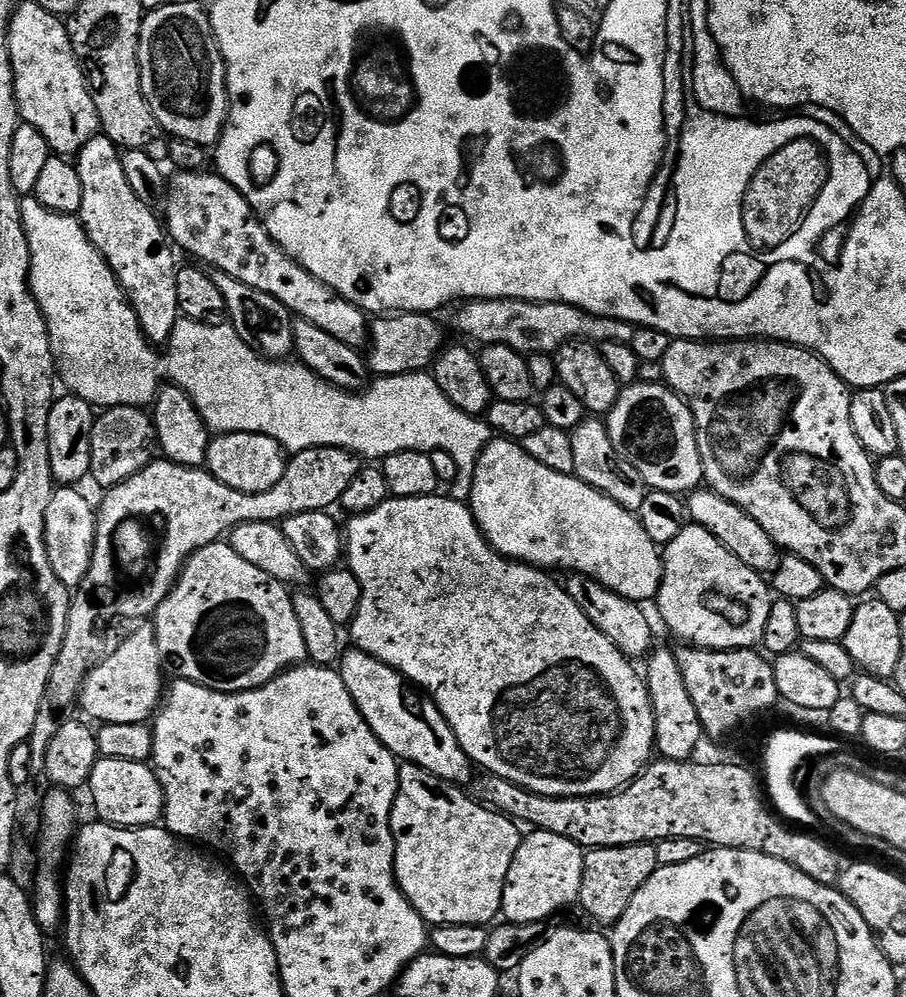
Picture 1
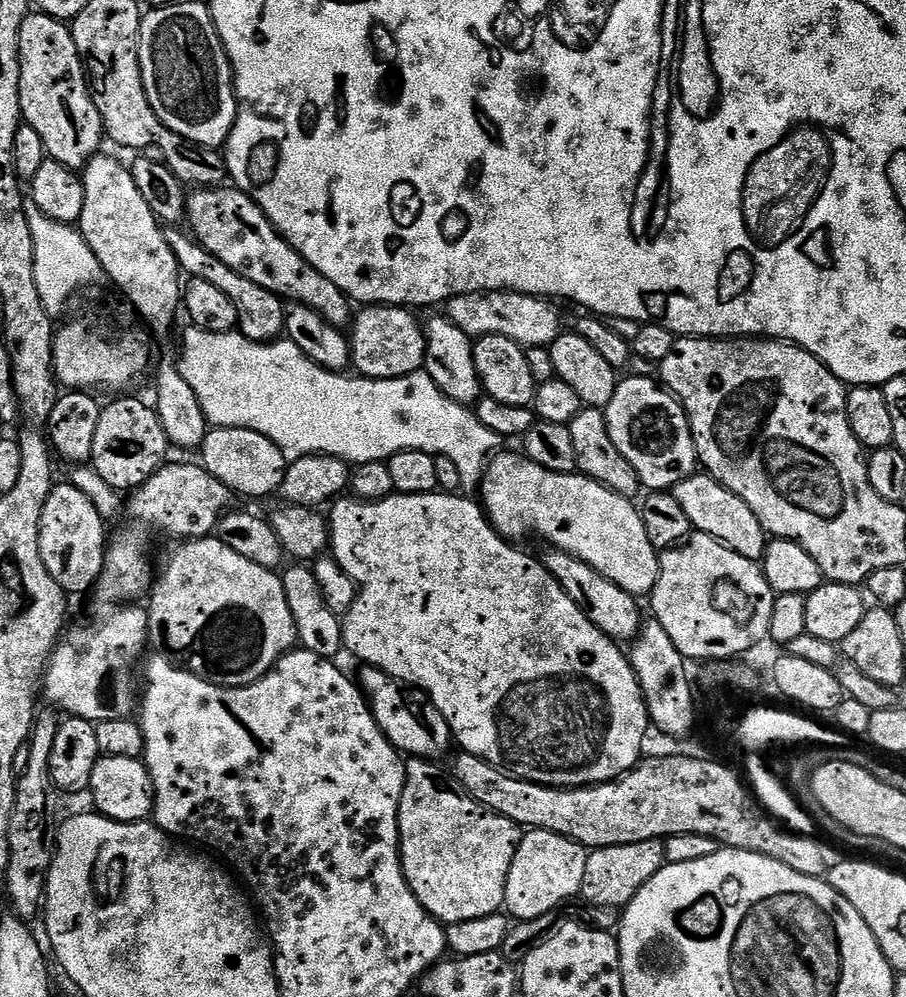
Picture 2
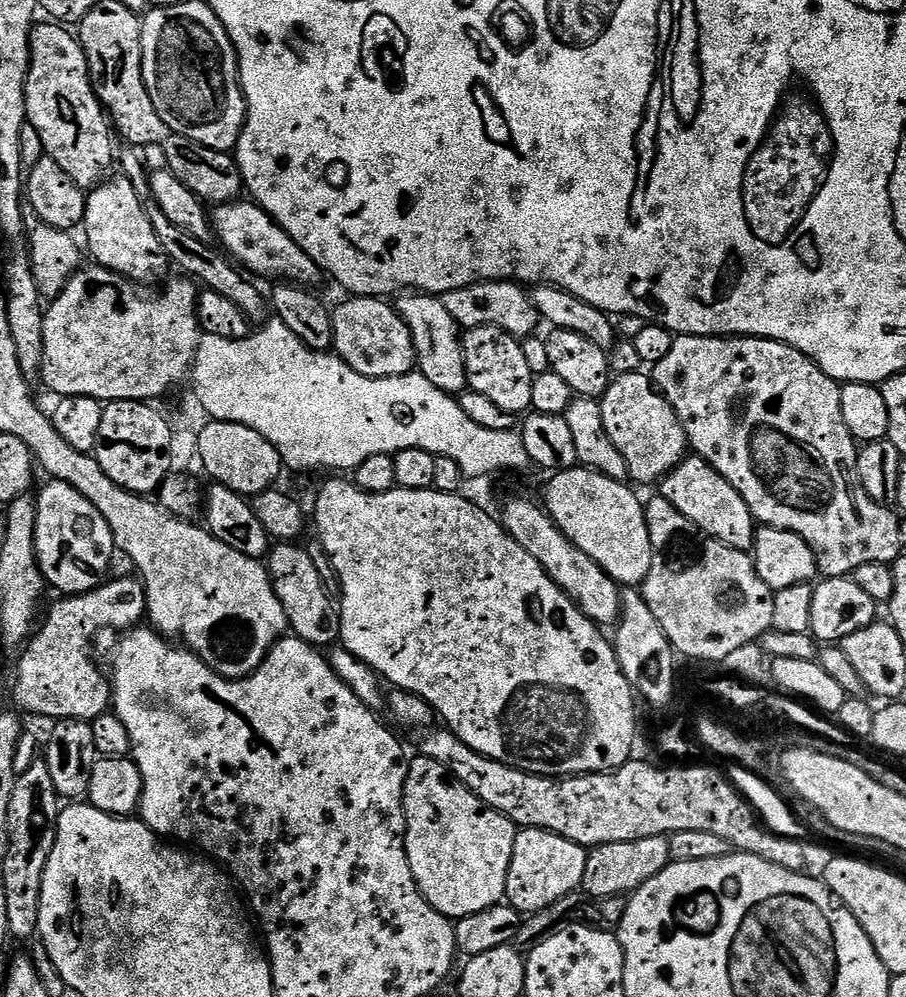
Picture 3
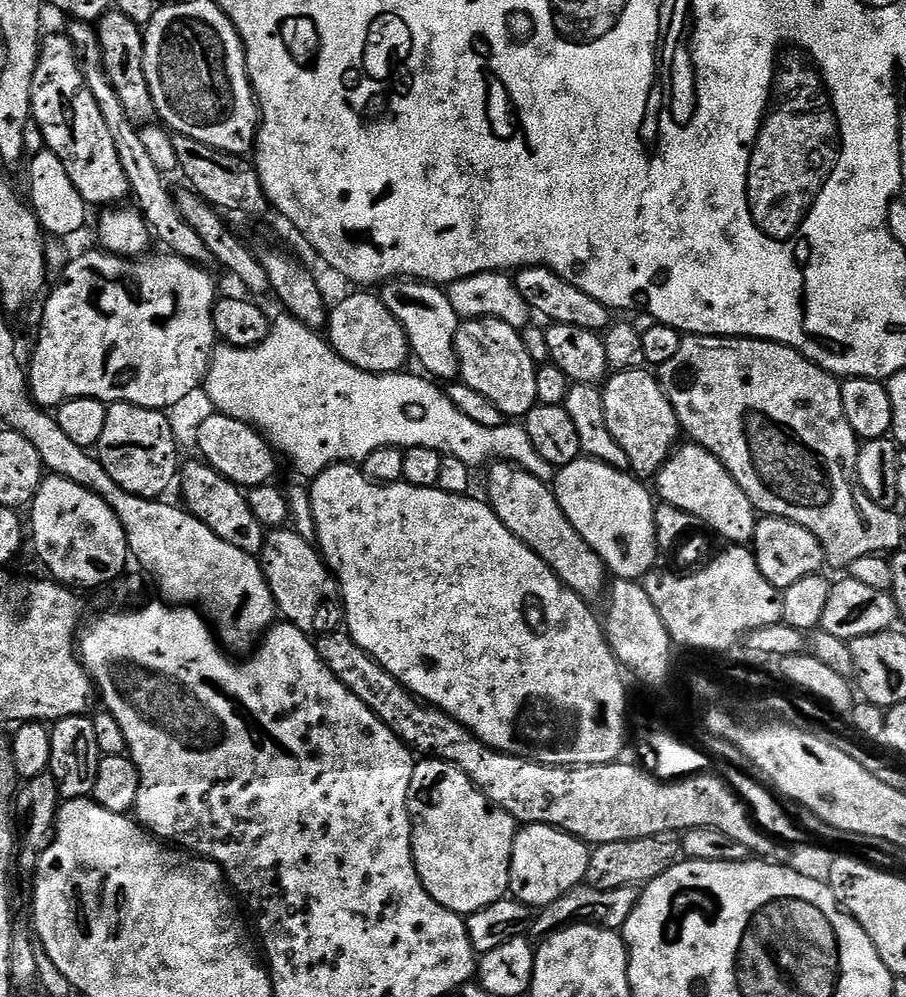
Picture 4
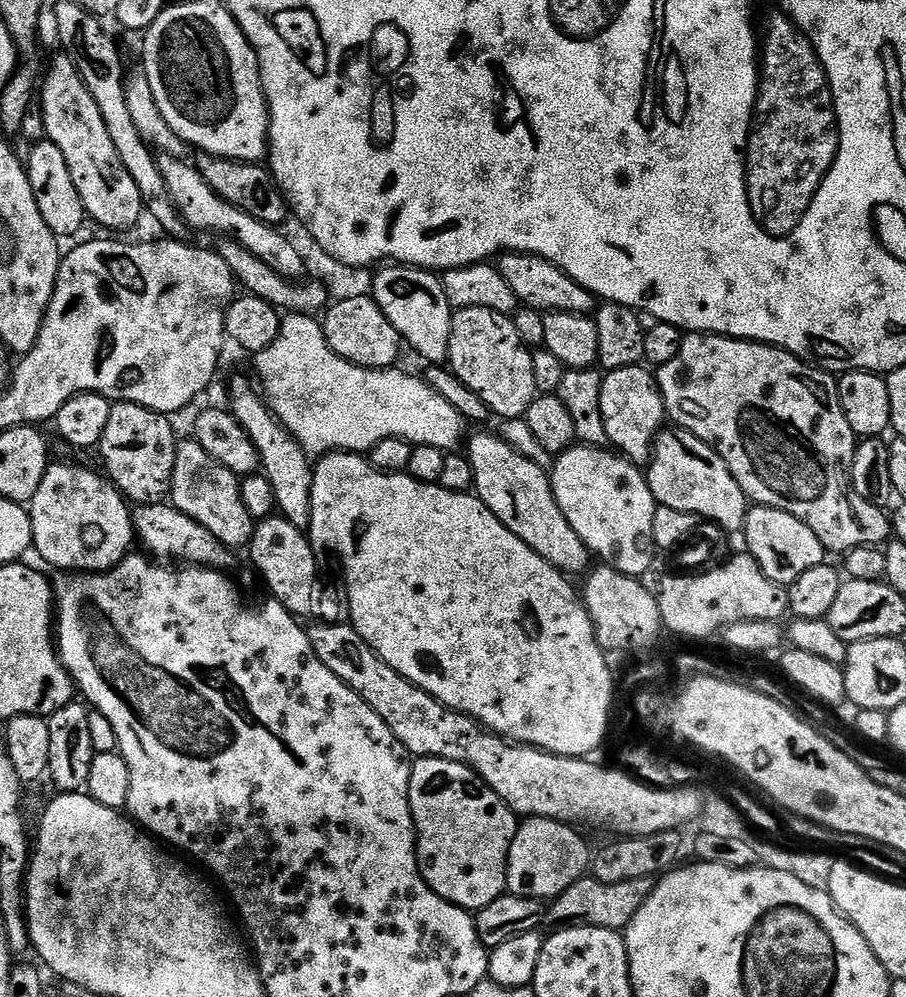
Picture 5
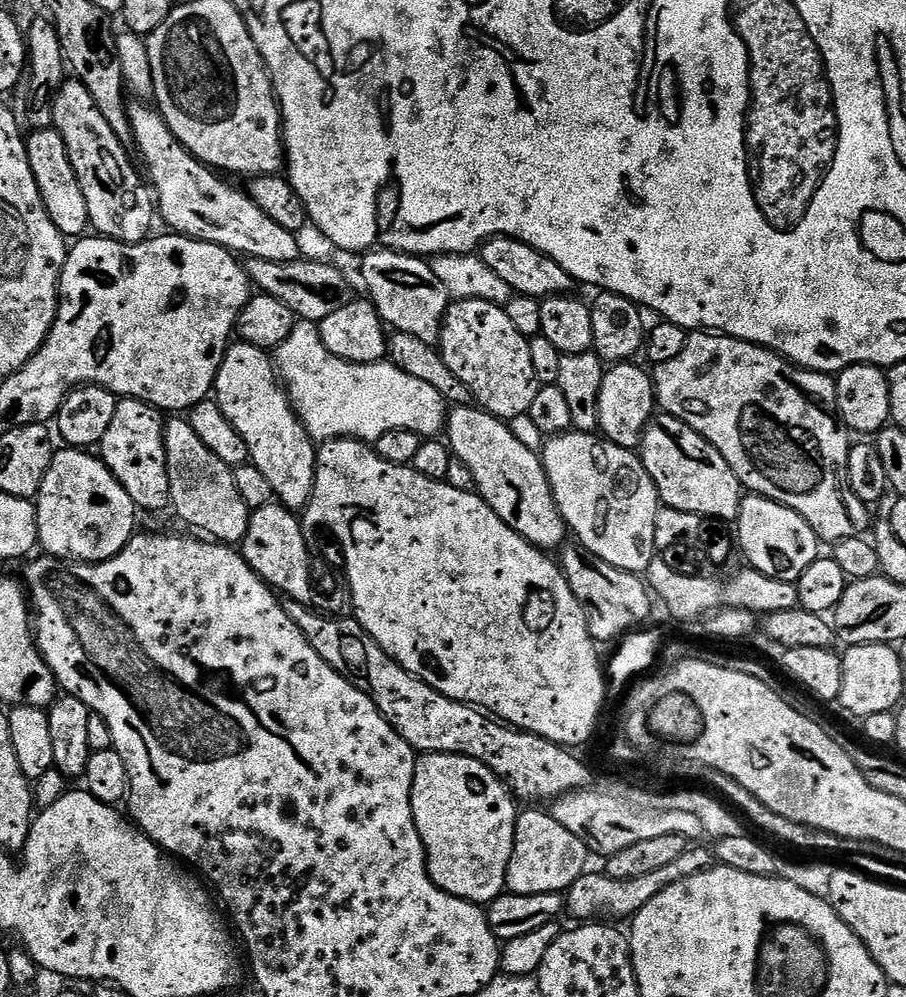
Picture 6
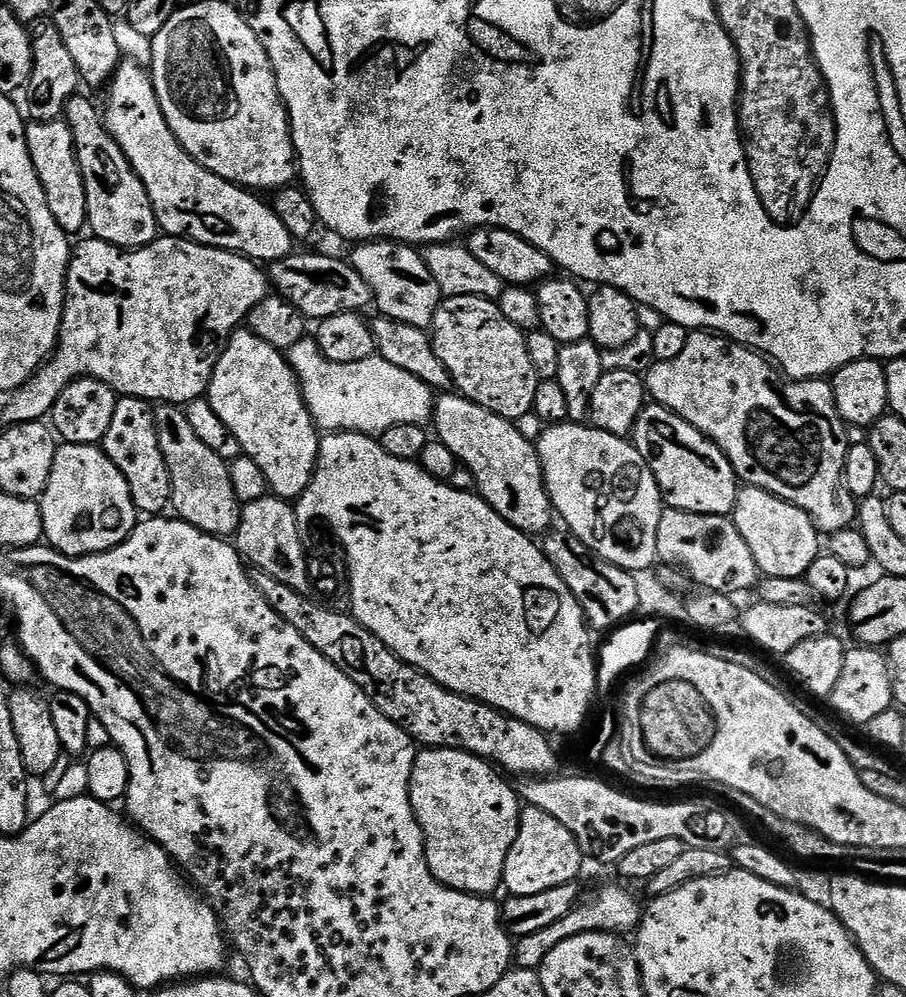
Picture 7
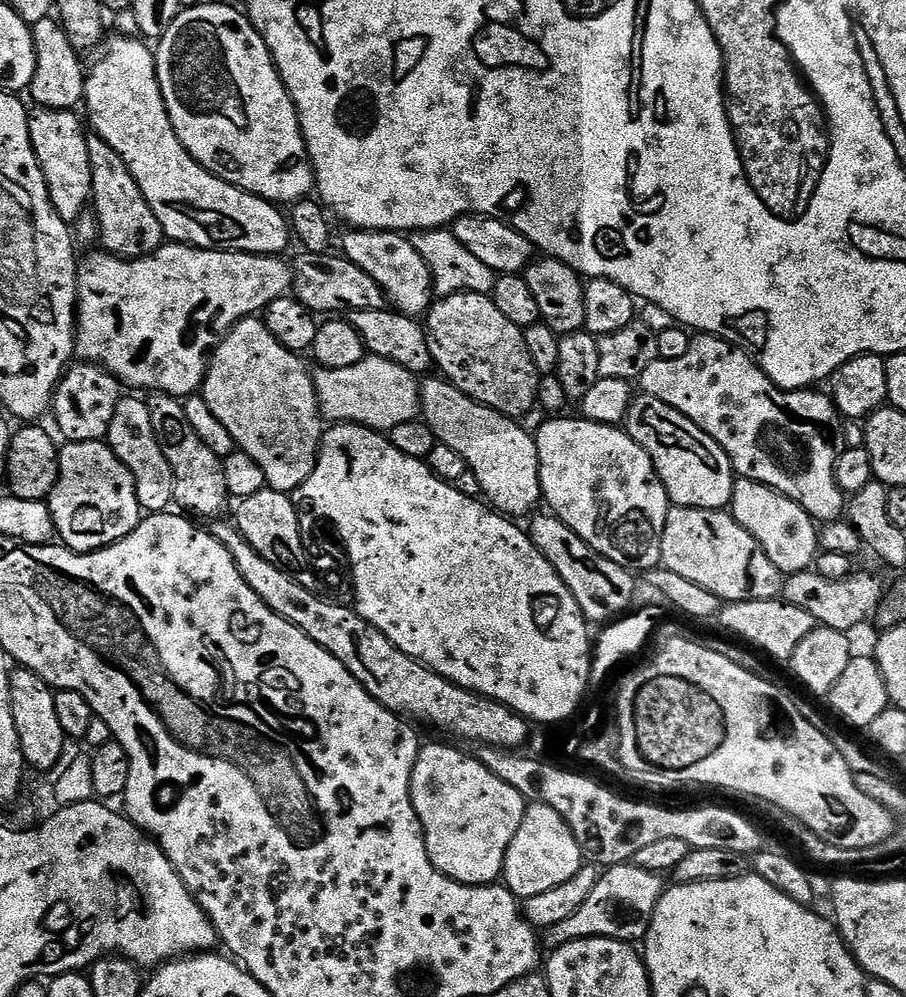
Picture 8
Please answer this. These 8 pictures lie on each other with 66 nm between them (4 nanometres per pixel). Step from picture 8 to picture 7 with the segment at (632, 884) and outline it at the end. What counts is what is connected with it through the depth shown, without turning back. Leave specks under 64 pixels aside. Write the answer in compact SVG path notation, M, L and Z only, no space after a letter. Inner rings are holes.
M608 884L600 888L596 896L581 899L566 918L558 918L550 926L545 926L534 934L519 937L514 944L514 964L517 968L539 969L540 964L558 946L558 942L566 942L566 938L574 938L578 934L587 932L610 932L613 934L632 934L640 926L642 903L624 884ZM628 932L628 933L624 933Z

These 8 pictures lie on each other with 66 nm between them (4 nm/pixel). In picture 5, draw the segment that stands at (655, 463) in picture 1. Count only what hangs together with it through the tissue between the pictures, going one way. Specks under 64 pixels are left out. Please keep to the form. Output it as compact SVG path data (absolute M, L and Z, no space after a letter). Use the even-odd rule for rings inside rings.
M647 367L616 369L604 376L602 422L606 422L609 445L625 460L637 466L647 465L651 461L652 446L665 427L666 413L660 385Z

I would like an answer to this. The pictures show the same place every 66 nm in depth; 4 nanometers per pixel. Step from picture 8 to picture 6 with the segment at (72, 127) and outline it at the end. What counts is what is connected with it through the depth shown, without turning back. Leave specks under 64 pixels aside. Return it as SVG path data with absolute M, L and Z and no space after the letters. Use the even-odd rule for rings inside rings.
M53 127L44 128L41 132L32 132L26 143L30 170L34 170L34 182L38 182L38 194L46 206L46 214L50 214L50 222L54 222L66 238L83 237L90 228L86 197L82 194L82 186L78 186L78 174L74 174L62 134L58 134Z

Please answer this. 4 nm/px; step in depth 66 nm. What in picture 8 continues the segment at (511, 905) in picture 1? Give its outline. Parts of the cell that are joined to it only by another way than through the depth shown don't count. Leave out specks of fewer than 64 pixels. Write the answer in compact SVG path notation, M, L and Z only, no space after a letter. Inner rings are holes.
M529 803L522 826L518 826L518 834L514 834L514 842L510 842L506 850L502 880L508 891L517 898L546 894L546 890L570 882L581 866L580 847L570 826L566 826L566 818L562 818L558 810L550 810L550 806Z

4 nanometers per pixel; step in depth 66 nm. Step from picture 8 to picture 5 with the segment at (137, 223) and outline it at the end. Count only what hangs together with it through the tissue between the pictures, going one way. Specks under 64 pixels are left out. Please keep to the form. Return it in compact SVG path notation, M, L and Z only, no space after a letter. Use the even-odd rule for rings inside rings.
M59 54L52 60L52 65L47 65L46 71L42 76L42 83L38 88L38 111L44 115L44 134L47 139L52 141L54 146L58 146L58 150L62 150L62 155L66 157L66 166L70 166L70 178L74 178L74 187L78 189L78 198L82 198L82 206L89 221L97 220L104 228L113 228L113 233L124 234L127 228L132 228L140 220L140 215L145 215L146 209L142 202L142 194L138 194L138 185L134 183L134 178L130 178L130 170L126 170L126 166L122 166L122 158L118 158L118 150L114 150L114 142L110 142L110 133L106 130L106 122L102 122L102 114L98 111L98 105L95 104L94 98L90 98L90 90L86 90L86 82L82 82L82 78L78 74L78 70L74 66L72 59L67 54Z

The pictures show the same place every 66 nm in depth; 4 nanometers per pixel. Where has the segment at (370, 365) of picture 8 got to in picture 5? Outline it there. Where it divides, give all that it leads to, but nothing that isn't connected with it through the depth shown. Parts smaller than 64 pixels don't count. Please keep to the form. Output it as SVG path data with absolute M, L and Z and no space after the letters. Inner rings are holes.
M293 312L285 315L280 322L278 338L274 342L270 342L270 346L266 346L266 350L255 353L254 360L256 360L256 376L260 379L261 384L259 384L259 387L262 389L262 395L268 407L272 409L280 425L298 441L304 453L307 453L312 458L327 456L330 452L367 454L374 446L378 446L378 442L382 442L382 438L402 438L413 446L421 444L422 446L434 446L435 448L452 450L457 447L455 444L460 440L460 431L466 427L466 421L464 417L458 414L458 410L454 410L454 406L450 406L450 402L446 402L446 398L442 398L442 394L438 394L429 384L424 383L419 375L407 376L404 372L396 372L397 370L363 368L357 364L346 362L346 358L334 354L334 350L330 350L330 346L326 342L323 323L312 314Z

